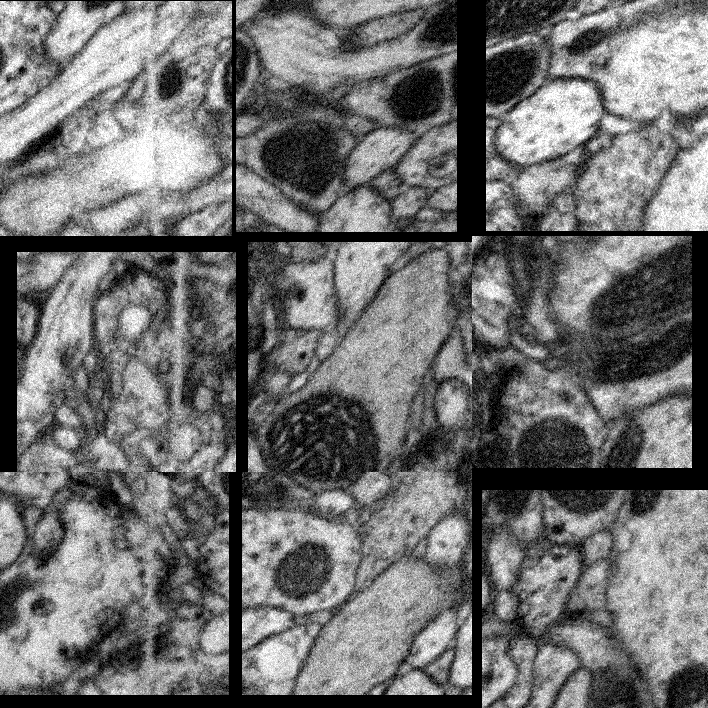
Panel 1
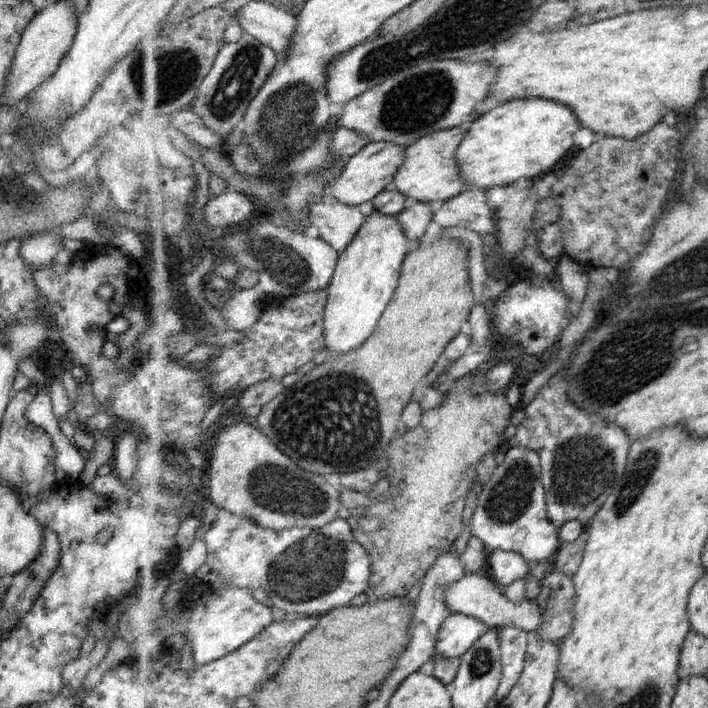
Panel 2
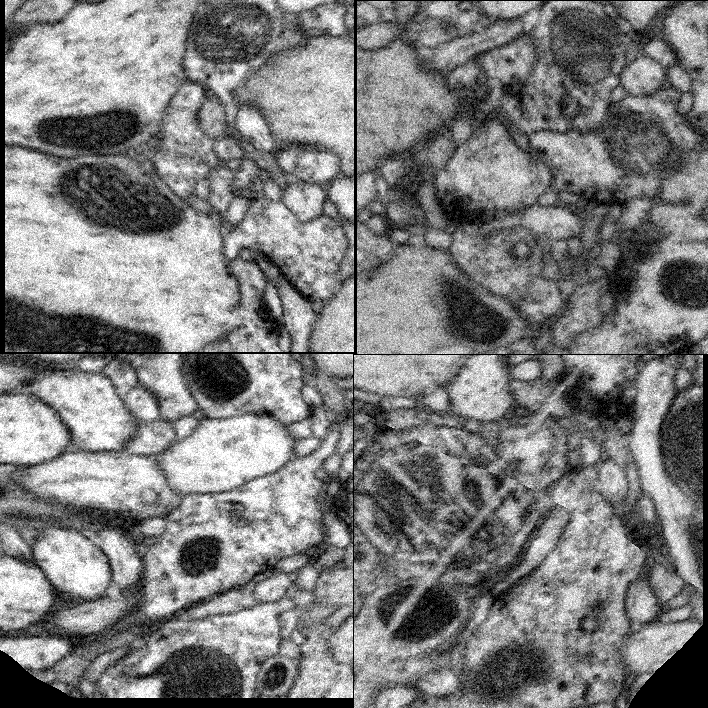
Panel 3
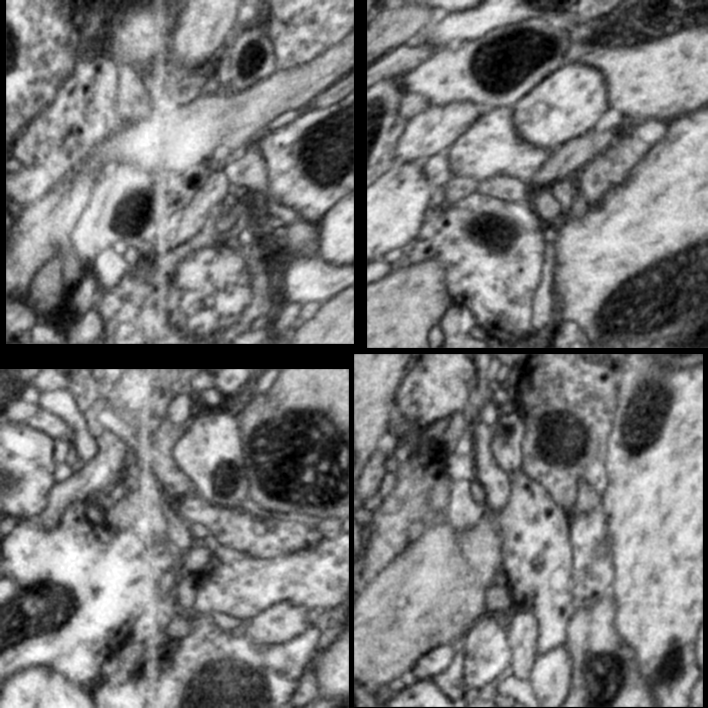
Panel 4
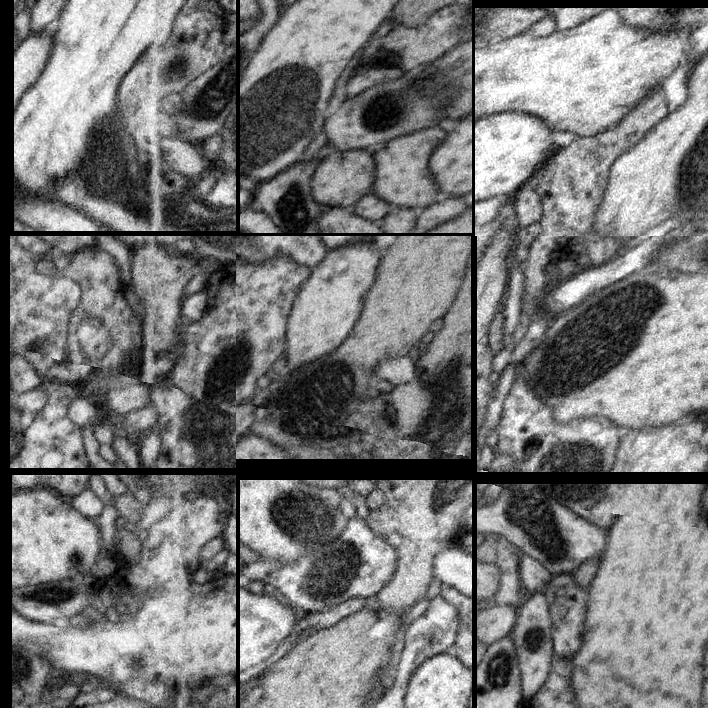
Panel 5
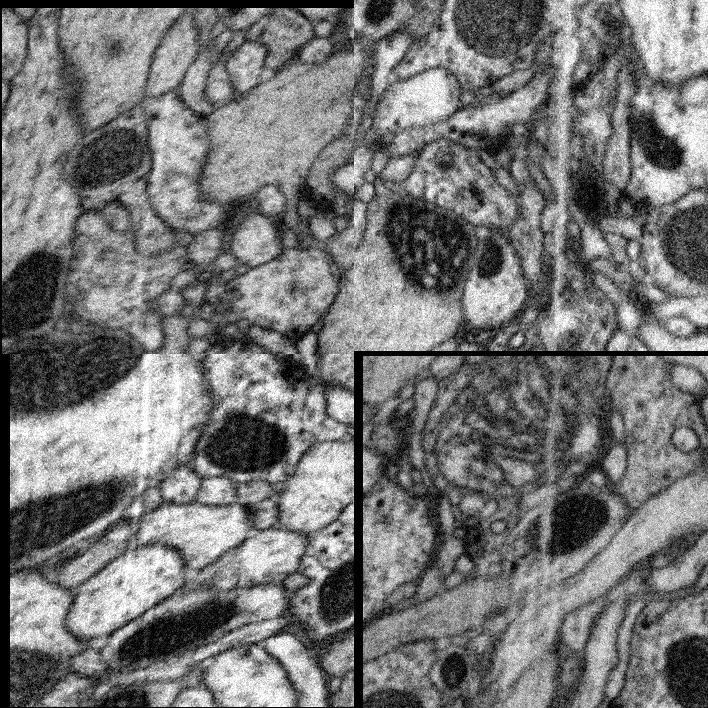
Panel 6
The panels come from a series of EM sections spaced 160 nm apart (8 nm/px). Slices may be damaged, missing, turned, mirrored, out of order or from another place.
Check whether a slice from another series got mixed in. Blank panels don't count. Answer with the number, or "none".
none

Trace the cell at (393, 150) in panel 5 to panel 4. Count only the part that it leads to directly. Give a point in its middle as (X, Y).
(495, 146)

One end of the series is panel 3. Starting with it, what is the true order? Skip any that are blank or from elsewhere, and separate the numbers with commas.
3, 6, 4, 1, 2, 5

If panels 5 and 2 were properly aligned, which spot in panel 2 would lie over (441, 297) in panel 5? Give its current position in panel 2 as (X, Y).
(456, 313)

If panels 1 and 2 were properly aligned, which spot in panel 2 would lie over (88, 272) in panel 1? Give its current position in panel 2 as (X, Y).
(59, 257)

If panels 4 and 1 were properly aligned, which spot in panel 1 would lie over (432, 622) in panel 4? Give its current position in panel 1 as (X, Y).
(421, 617)

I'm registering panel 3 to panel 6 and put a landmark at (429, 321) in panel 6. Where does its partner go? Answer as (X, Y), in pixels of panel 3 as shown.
(404, 372)

